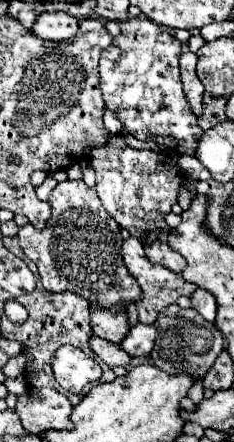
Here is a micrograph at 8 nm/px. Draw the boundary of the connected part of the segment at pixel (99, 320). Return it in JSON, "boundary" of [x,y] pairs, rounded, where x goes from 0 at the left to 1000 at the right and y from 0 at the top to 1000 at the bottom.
{"boundary":[[[389,699],[389,749],[406,762],[517,776],[551,749],[534,699]]]}

